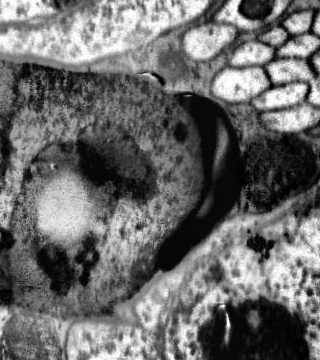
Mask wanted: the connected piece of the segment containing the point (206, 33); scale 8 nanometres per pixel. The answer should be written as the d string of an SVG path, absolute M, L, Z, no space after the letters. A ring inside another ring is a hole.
M214 20L194 24L182 36L182 52L194 62L208 62L234 44L236 36L238 30L230 24L216 24Z

